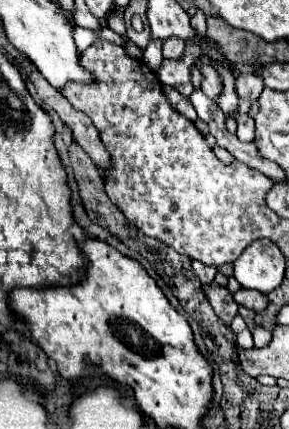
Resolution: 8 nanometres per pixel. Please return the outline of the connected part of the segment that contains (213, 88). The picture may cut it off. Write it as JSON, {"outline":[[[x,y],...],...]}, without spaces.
{"outline":[[[196,63],[196,65],[200,65],[200,71],[204,75],[204,79],[202,79],[202,93],[206,97],[210,97],[212,101],[216,101],[220,97],[220,93],[222,93],[222,77],[210,65],[202,65],[202,63]]]}

